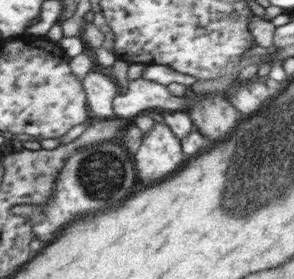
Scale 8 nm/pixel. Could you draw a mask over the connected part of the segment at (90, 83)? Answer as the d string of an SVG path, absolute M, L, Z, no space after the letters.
M89 71L80 82L84 92L88 93L89 115L95 120L113 119L112 100L119 89L113 78L98 71Z

